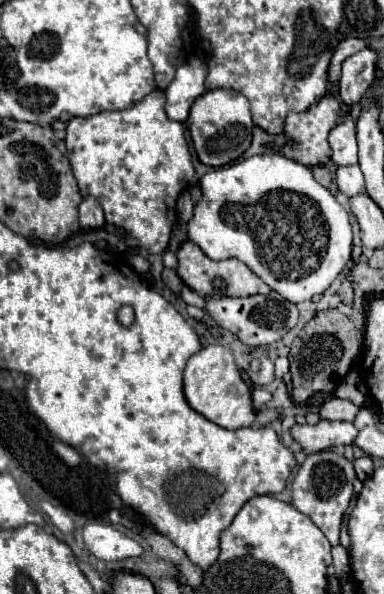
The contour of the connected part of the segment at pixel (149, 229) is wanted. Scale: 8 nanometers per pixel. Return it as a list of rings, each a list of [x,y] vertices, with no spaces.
[[[154,90],[124,110],[72,118],[66,128],[68,160],[72,164],[80,194],[92,196],[100,202],[106,222],[124,230],[126,246],[146,248],[150,254],[162,254],[168,248],[172,226],[176,222],[178,196],[188,186],[188,180],[194,176],[186,126],[180,122],[172,122],[164,114],[164,104],[164,92]]]

